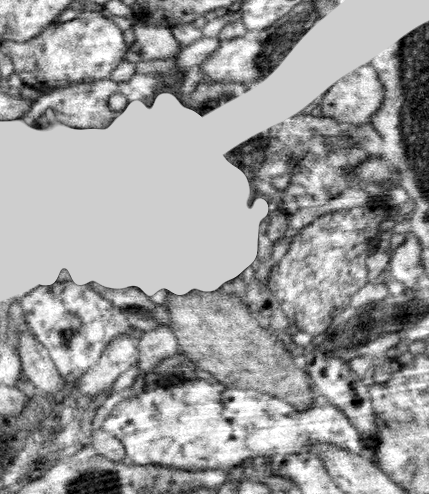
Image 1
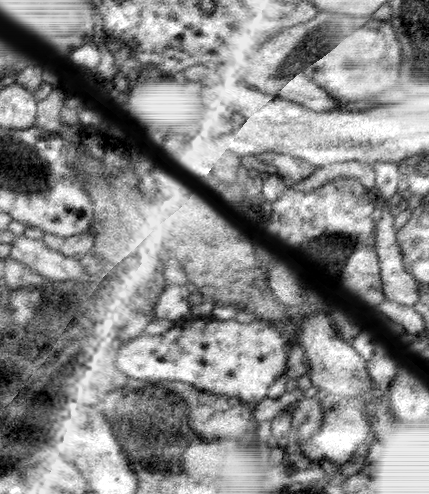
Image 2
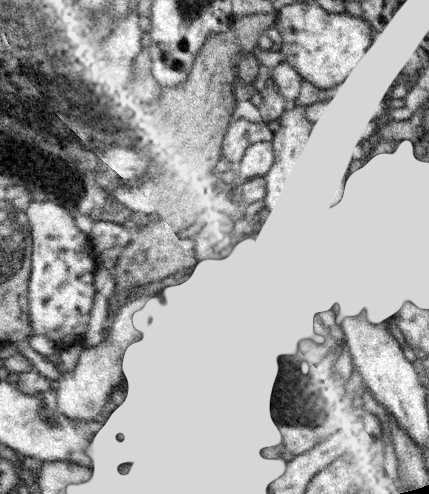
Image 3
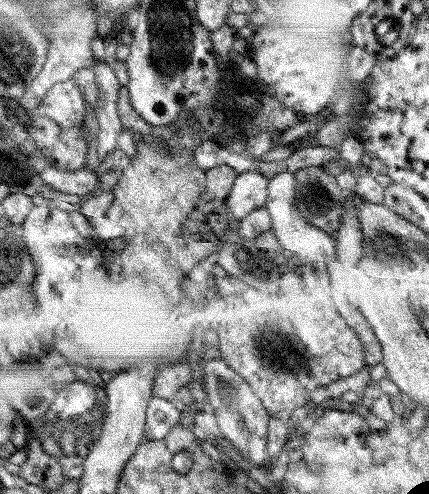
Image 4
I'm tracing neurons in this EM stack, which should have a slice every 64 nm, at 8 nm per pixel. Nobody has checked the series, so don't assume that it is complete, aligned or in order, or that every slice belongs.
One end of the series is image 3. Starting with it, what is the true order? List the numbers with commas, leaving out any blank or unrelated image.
3, 2, 4, 1

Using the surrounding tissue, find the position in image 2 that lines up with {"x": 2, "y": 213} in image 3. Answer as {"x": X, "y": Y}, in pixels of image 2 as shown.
{"x": 119, "y": 397}

